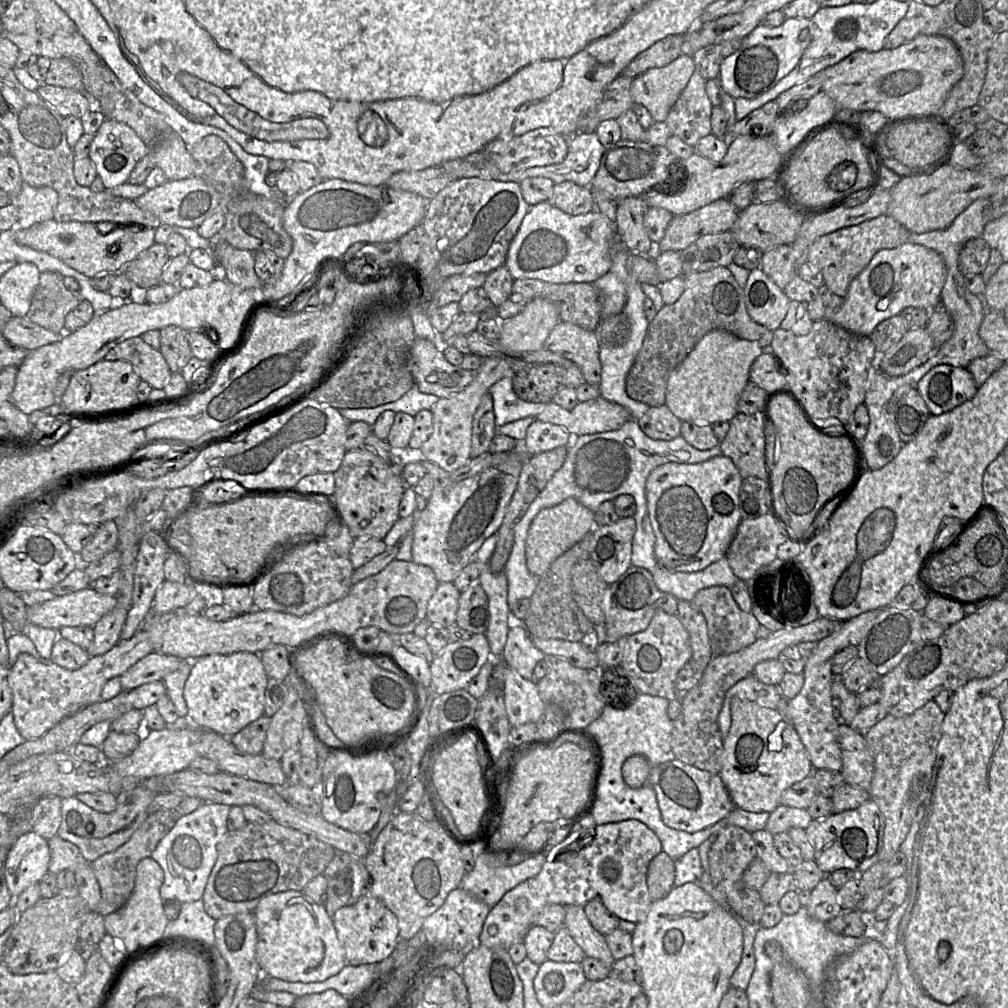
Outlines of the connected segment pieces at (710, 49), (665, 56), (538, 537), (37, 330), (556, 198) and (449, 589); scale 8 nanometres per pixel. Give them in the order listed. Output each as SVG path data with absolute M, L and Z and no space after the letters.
M734 39L713 43L699 49L692 56L696 71L704 79L717 79L719 77L720 65L726 57L737 51L742 44L742 39Z
M683 34L671 35L654 43L648 49L639 53L620 75L634 78L651 68L670 63L682 55L683 43Z
M567 498L558 505L542 509L531 522L526 538L528 570L537 577L543 576L559 556L588 536L594 527L594 512L574 498Z
M13 316L6 323L1 334L12 346L29 352L59 341L64 333L47 330L33 323L26 316Z
M572 181L554 184L552 196L547 202L570 215L581 215L596 210L592 189Z
M439 582L428 602L426 619L438 627L450 628L456 621L460 594L453 582Z

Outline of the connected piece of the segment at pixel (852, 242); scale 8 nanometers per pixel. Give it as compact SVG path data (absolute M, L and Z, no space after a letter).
M880 215L820 236L811 245L807 261L821 271L824 284L833 294L845 297L851 281L865 269L879 250L896 248L906 243L909 234L909 230L891 216Z

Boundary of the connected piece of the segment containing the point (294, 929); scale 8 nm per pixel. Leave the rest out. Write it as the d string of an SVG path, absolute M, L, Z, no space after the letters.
M287 890L263 898L253 910L257 930L256 960L262 973L289 982L322 982L338 974L346 965L332 918L324 905L315 903L303 891Z

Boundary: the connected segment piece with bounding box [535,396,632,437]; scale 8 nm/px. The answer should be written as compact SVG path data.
M600 396L592 401L579 402L572 410L550 402L535 419L559 425L577 437L617 430L632 417L623 406Z

